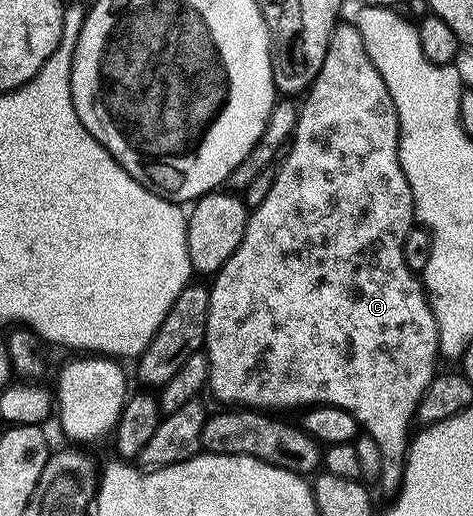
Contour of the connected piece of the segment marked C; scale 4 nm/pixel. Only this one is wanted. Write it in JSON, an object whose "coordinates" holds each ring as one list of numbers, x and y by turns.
{"coordinates":[[339,25,336,28,330,39,328,57,324,57,324,69,304,102,300,107,298,128,294,131,294,138,285,156,286,164,284,159,278,167,278,176,272,185,272,193,268,193,268,201,253,208,240,249,236,249,228,265,224,265,224,269,217,273,213,280,215,283,210,287,208,337,204,348,210,362,208,387,211,392,214,390,215,397,222,405,230,409,286,413,282,411,301,412,311,407,339,407,352,413,359,428,369,439,376,441,376,445,380,445,380,454,386,451,385,455,390,455,390,487,394,487,394,483,400,483,398,475,404,477,406,472,406,457,412,442,410,426,415,426,420,401,424,393,428,393,428,385,432,385,439,370,440,344,438,322,430,308,423,280,412,269,408,269,404,261,404,241,408,233,415,230,416,220,412,189,400,161,400,117,396,113,396,101,392,101,392,93,388,93,388,85,384,85,380,69,372,65,372,57,368,57,368,49,364,49,364,37,360,37,357,26]]}

